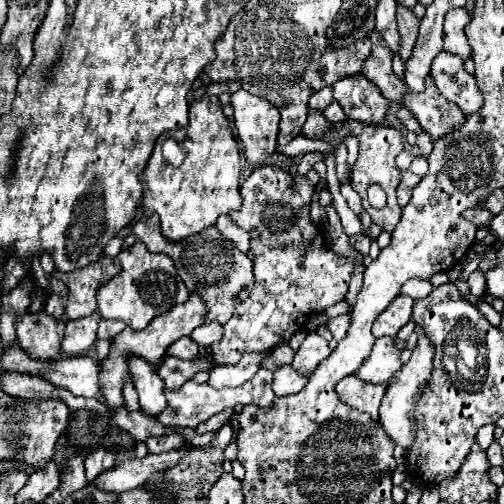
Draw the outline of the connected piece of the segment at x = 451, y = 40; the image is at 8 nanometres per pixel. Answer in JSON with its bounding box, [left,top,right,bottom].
[443,8,471,60]

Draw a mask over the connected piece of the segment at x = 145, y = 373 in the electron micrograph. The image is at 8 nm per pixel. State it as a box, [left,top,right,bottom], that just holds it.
[129,356,167,416]

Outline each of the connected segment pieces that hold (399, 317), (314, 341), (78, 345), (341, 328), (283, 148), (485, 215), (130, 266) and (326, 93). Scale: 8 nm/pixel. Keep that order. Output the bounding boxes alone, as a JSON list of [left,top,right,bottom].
[[373,296,413,338],[293,332,331,376],[61,312,99,356],[329,314,349,342],[277,135,335,157],[463,208,493,228],[97,242,189,330],[309,88,333,112]]

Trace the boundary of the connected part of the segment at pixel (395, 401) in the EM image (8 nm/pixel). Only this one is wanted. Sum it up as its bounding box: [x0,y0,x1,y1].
[379,336,435,448]

